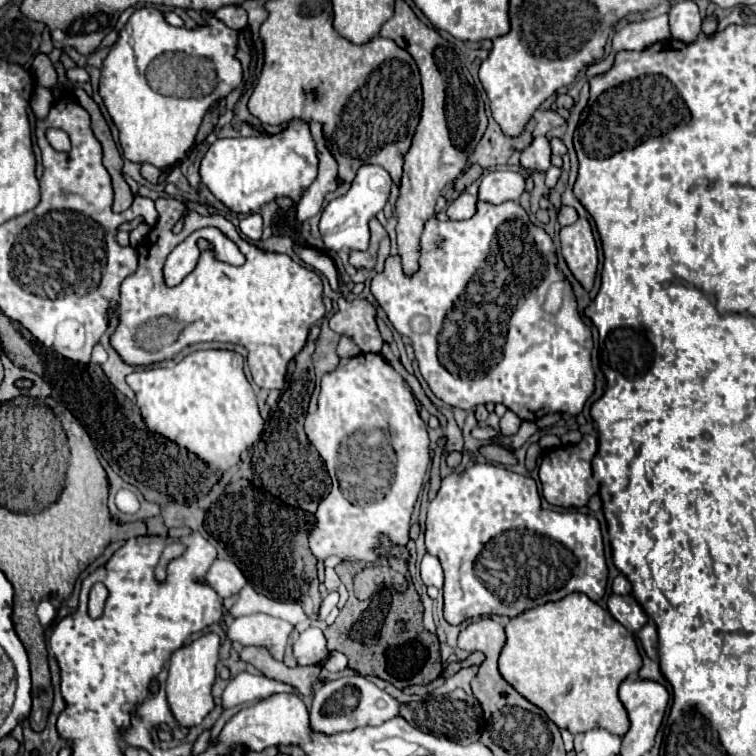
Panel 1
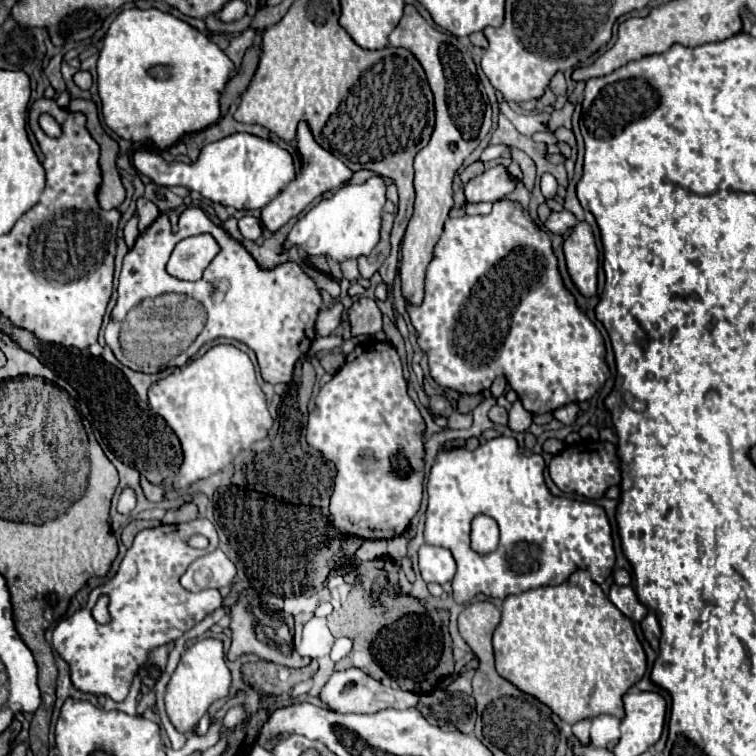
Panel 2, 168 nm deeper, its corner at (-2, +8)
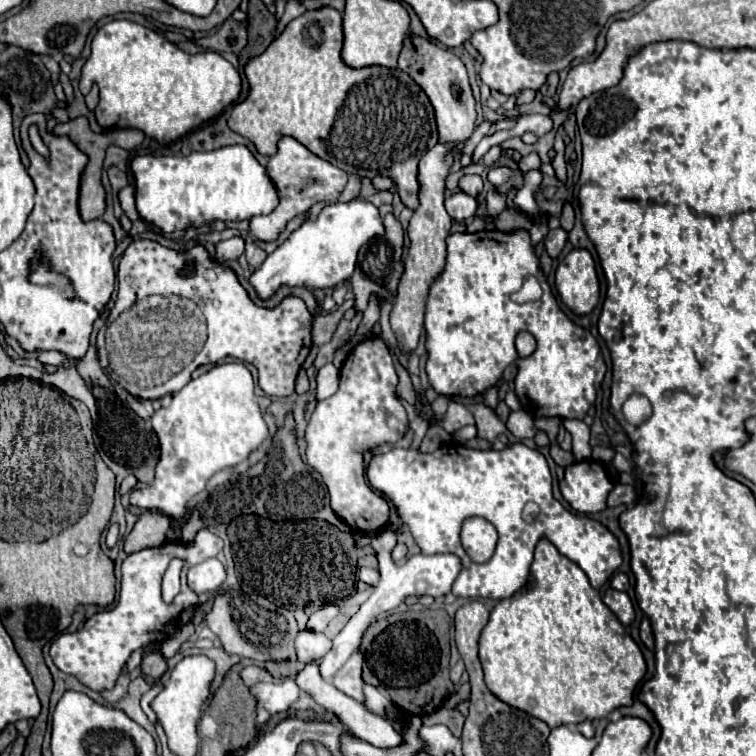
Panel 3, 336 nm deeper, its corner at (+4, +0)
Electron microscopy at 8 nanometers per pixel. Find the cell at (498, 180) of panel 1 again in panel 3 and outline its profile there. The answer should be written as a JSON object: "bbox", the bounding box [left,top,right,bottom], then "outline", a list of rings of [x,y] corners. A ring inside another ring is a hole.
{"bbox":[445,192,479,222],"outline":[[[457,192],[457,194],[453,194],[453,196],[449,196],[445,200],[445,208],[447,208],[447,212],[449,212],[449,216],[453,220],[459,220],[461,222],[461,220],[473,218],[477,214],[479,202],[477,202],[477,198],[469,196],[465,192]]]}

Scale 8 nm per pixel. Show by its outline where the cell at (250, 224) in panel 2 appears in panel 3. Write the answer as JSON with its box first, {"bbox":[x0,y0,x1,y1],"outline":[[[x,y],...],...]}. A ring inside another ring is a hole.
{"bbox":[217,236,245,262],"outline":[[[233,236],[229,240],[223,240],[217,244],[217,262],[239,258],[245,252],[245,240],[241,236]]]}

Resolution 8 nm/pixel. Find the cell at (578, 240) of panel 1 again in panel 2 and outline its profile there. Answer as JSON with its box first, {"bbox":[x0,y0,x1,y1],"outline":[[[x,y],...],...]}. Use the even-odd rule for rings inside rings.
{"bbox":[563,222,599,298],"outline":[[[579,222],[573,228],[573,232],[563,244],[563,252],[573,284],[585,298],[591,298],[597,292],[599,250],[587,222]]]}

